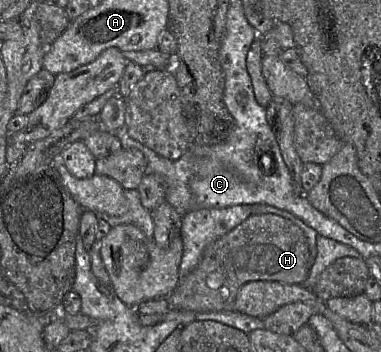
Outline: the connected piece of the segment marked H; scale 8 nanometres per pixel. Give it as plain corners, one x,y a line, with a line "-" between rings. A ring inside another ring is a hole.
253,215
213,241
196,268
180,278
176,288
166,298
172,309
194,313
234,311
237,293
248,282
304,284
311,269
309,256
308,242
301,228
278,215

